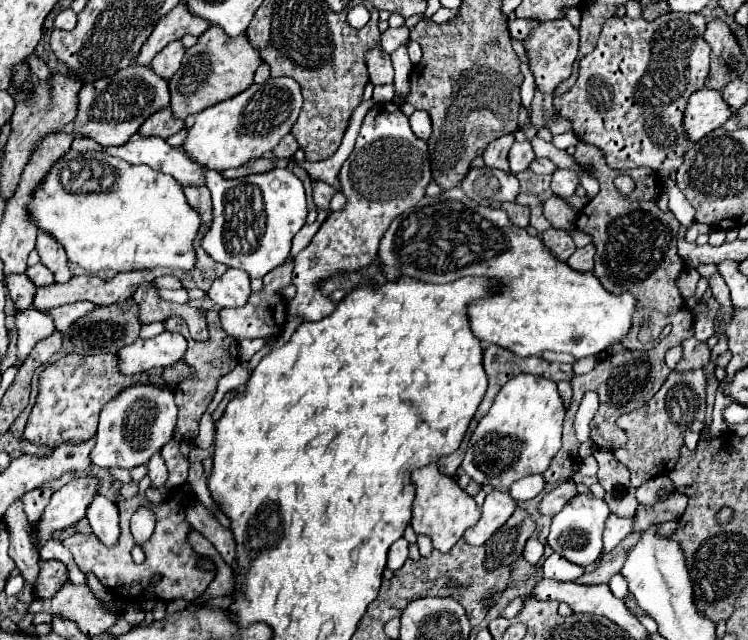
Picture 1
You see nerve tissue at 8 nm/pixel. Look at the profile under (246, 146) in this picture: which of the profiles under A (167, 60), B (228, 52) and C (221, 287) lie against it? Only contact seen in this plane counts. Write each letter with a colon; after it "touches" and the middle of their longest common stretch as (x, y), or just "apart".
A: apart
B: touches (226, 99)
C: apart

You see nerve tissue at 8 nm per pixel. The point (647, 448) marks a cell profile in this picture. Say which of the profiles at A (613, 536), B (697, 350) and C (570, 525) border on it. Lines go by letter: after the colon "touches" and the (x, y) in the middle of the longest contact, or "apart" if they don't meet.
A: apart
B: touches (689, 369)
C: apart

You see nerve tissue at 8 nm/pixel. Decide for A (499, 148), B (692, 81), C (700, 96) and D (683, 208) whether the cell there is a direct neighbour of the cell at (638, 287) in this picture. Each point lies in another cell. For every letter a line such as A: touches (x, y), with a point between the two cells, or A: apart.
A: apart
B: touches (619, 168)
C: apart
D: touches (674, 217)

